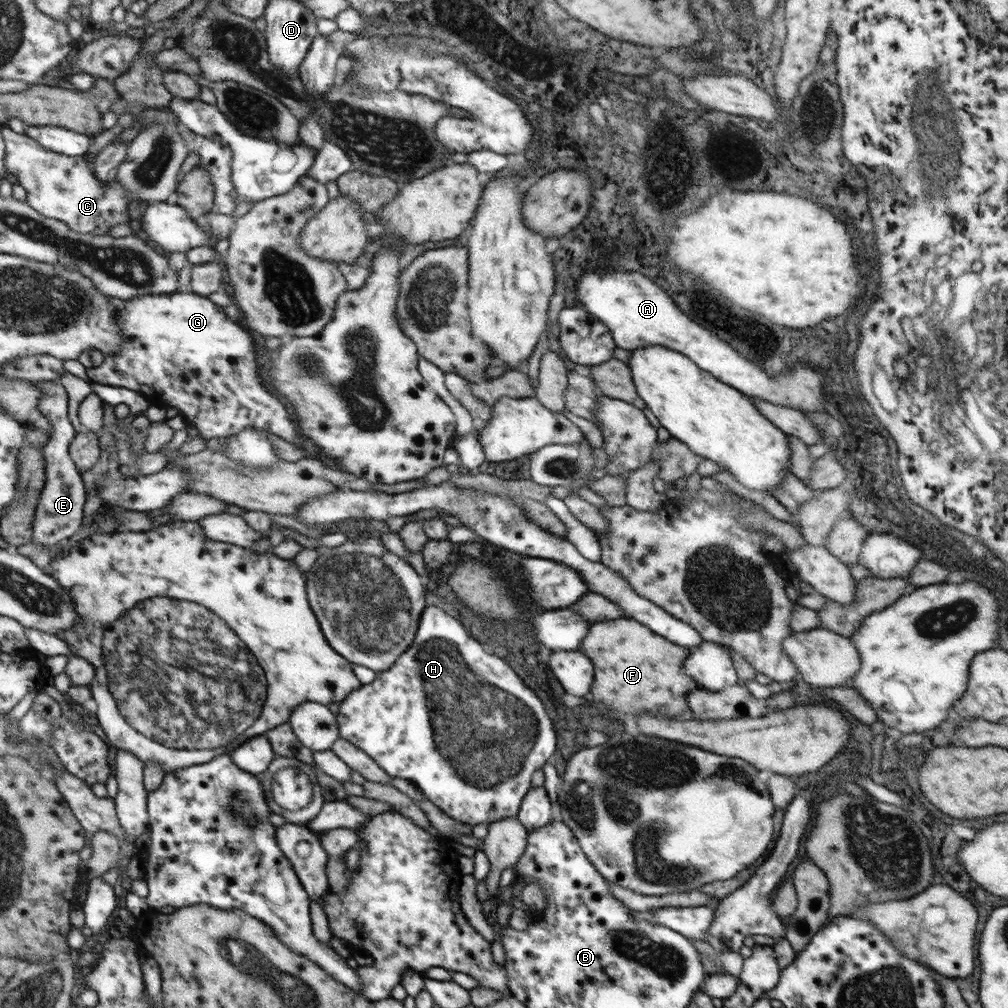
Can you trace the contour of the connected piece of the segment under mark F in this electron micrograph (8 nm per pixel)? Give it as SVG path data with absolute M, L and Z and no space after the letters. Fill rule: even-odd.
M623 616L615 620L590 623L586 638L577 651L590 657L591 664L595 664L595 688L591 694L593 702L601 702L605 708L621 714L649 710L679 716L689 710L685 694L697 689L698 684L681 668L683 660L687 658L687 648L679 648L653 634L651 630L647 634L646 625L639 621Z

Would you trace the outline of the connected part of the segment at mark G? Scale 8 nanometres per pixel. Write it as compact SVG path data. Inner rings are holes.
M192 292L136 296L125 302L118 314L118 323L124 332L122 351L107 356L98 367L87 368L90 382L136 390L153 405L177 408L187 425L197 429L207 441L212 438L227 439L243 430L255 428L277 435L291 445L303 442L303 434L291 418L289 408L279 400L279 396L271 394L269 386L261 378L253 336L245 326L231 320L222 306Z

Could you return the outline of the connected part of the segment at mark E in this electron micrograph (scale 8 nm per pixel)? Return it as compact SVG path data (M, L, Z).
M41 381L35 382L35 384L44 392L38 410L40 414L45 414L51 420L53 433L44 448L48 464L46 467L46 488L42 491L42 498L36 510L32 542L41 545L41 547L49 548L59 544L65 538L71 542L77 539L79 530L85 523L84 510L88 494L82 473L70 454L70 445L76 438L76 430L69 419L70 396L67 389L58 381Z

